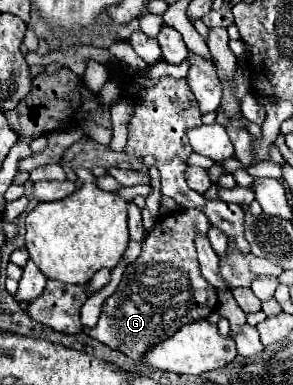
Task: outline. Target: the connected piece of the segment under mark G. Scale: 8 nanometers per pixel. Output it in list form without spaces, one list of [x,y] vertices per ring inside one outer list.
[[[182,209],[168,217],[158,219],[154,229],[148,233],[146,241],[142,243],[142,253],[138,255],[136,261],[132,261],[126,267],[118,289],[104,301],[98,323],[94,327],[82,327],[82,331],[92,339],[108,345],[110,349],[120,351],[134,361],[140,361],[144,359],[144,353],[148,353],[152,345],[158,345],[160,341],[172,337],[172,333],[176,333],[182,325],[194,323],[198,319],[206,319],[216,309],[218,297],[216,297],[216,289],[208,285],[208,281],[202,277],[198,269],[194,237],[196,233],[206,235],[208,223],[210,223],[208,217],[196,209]]]

